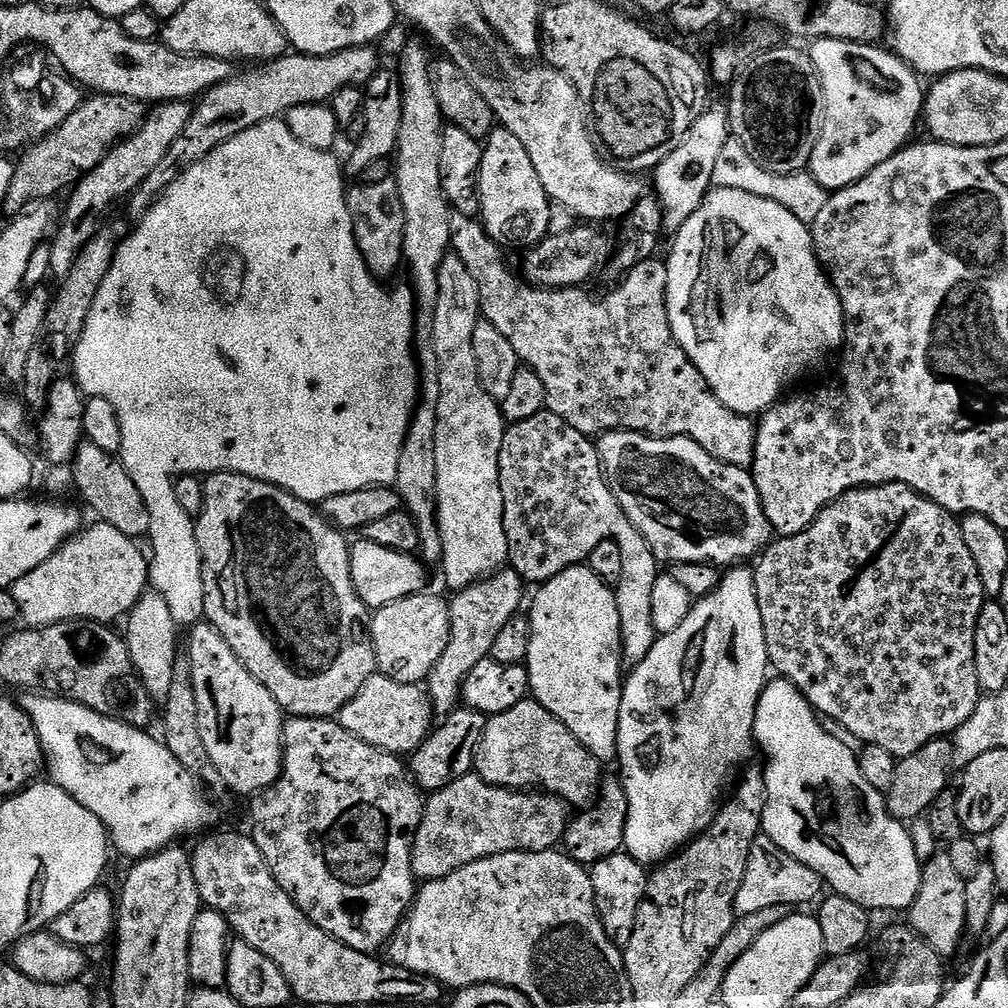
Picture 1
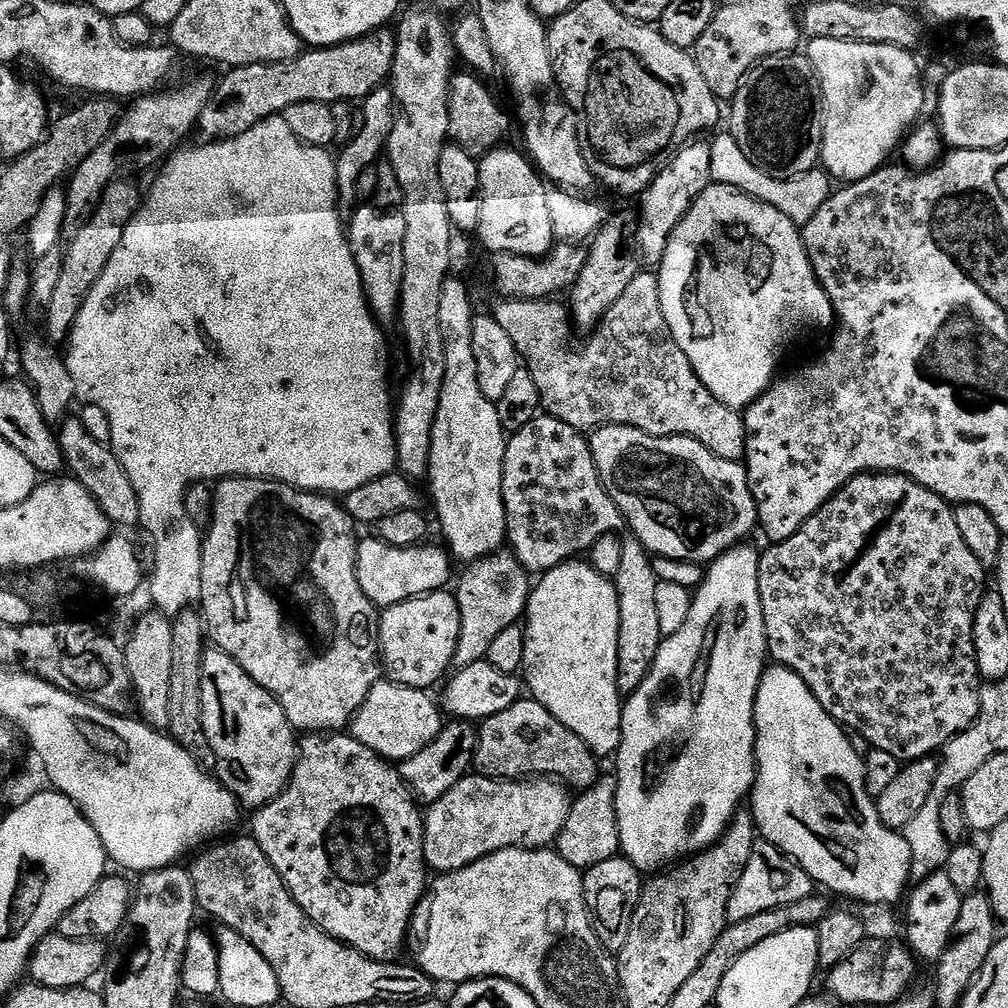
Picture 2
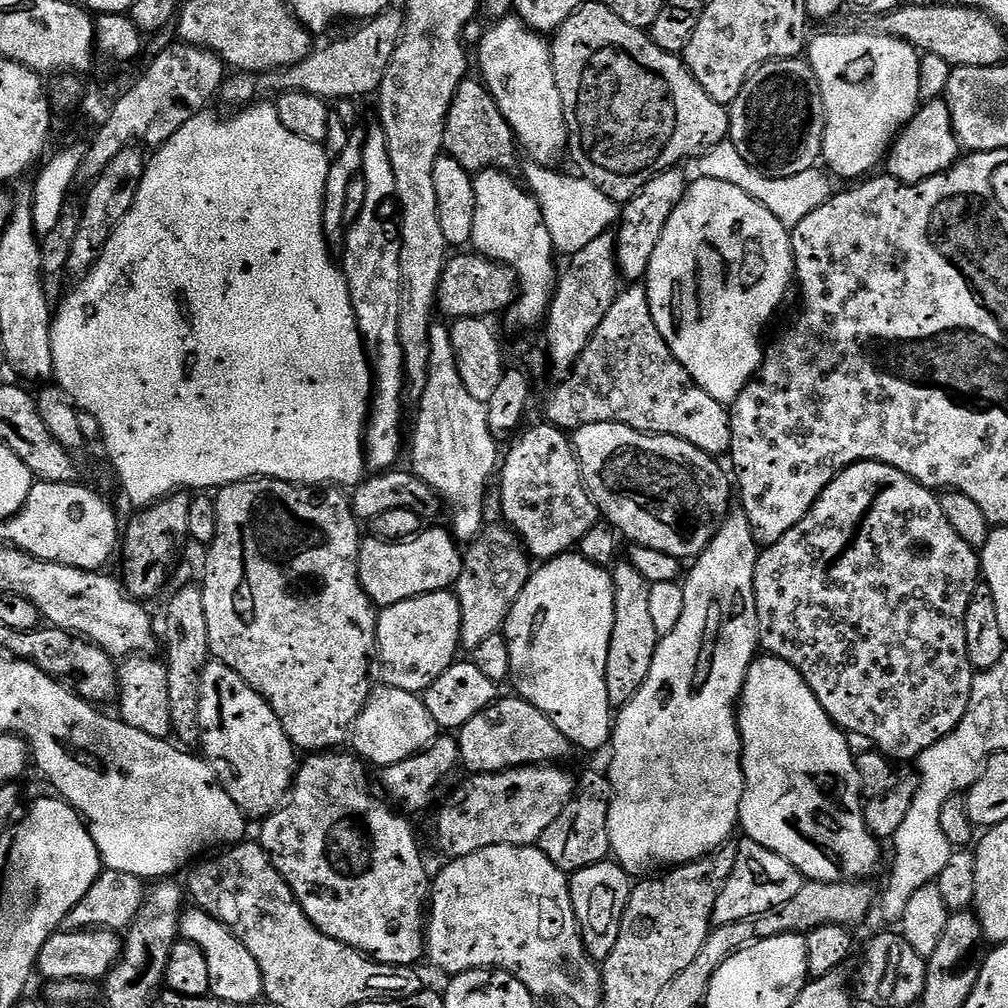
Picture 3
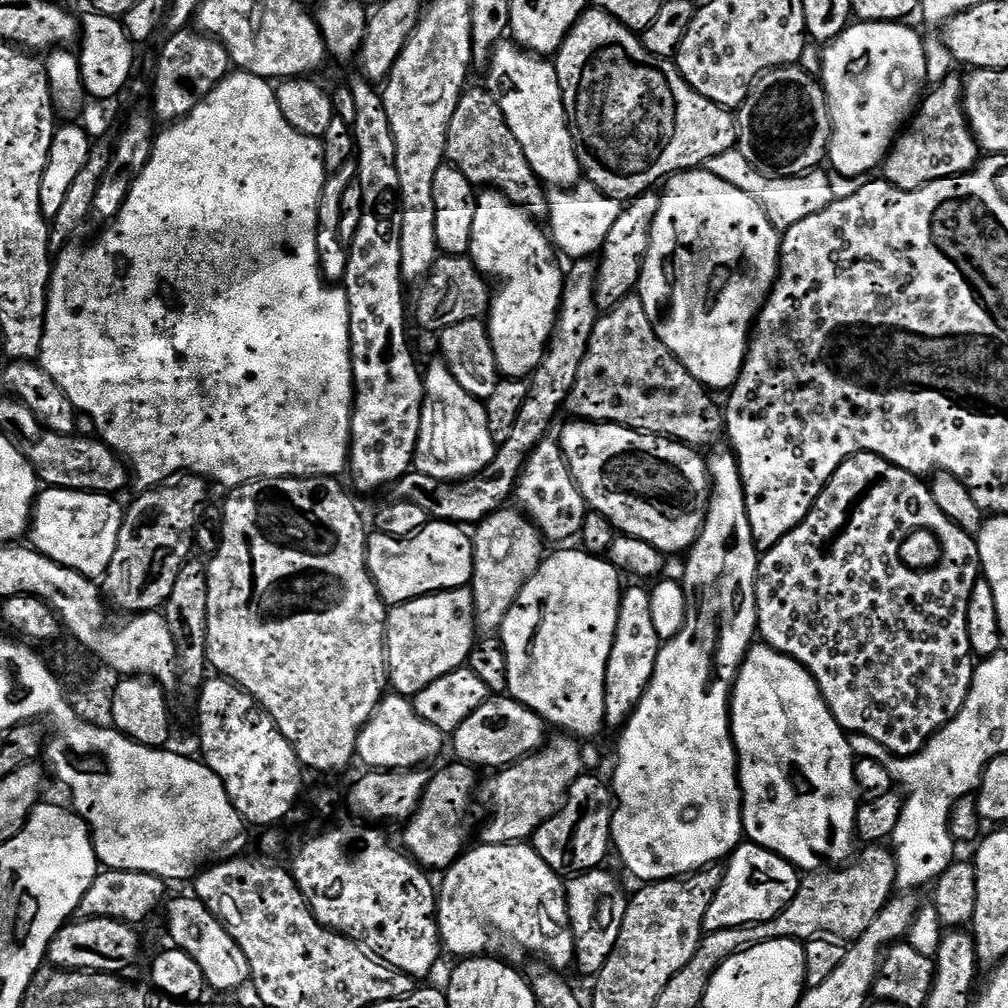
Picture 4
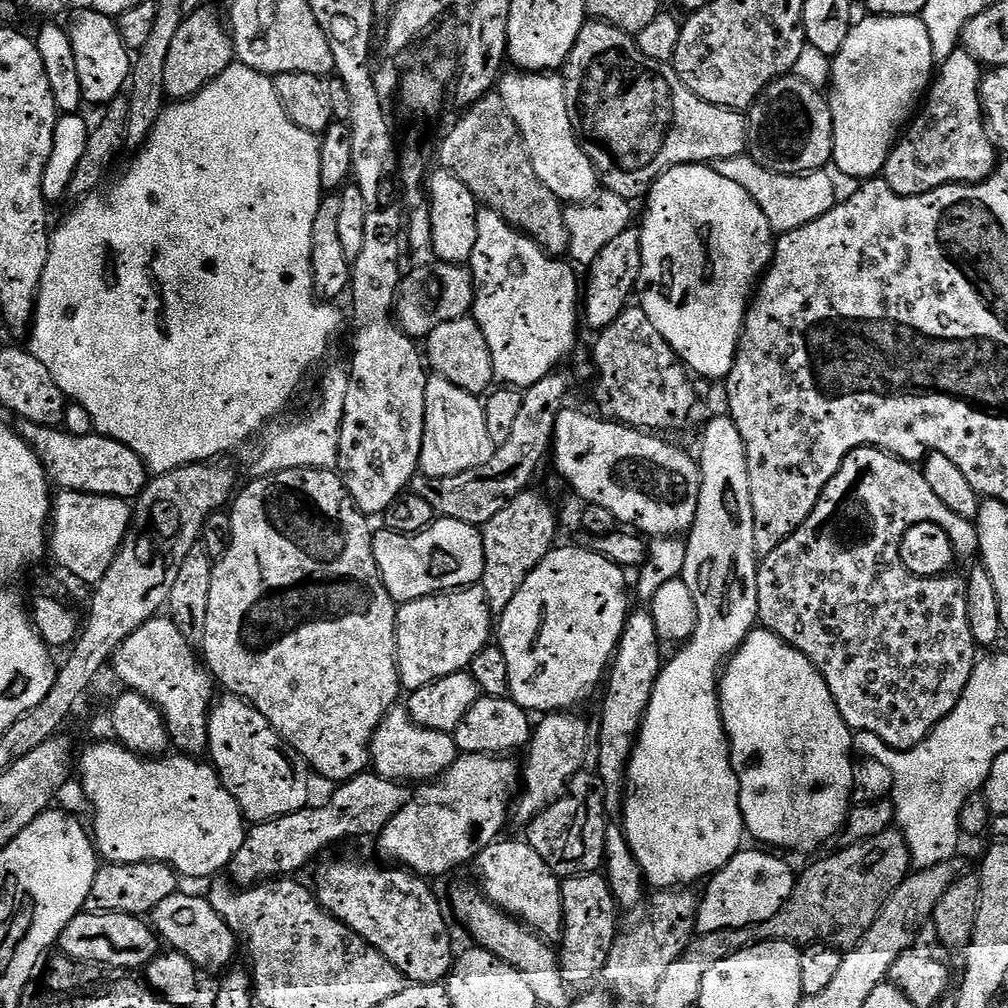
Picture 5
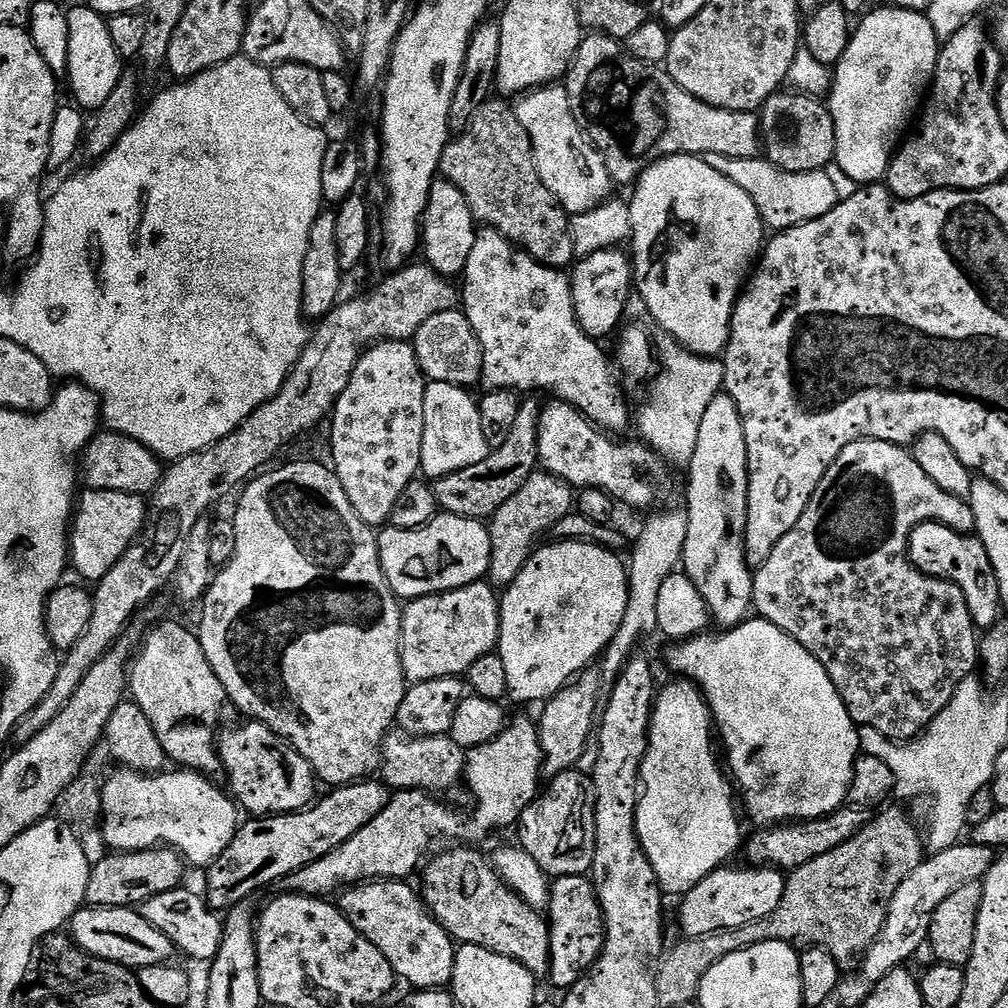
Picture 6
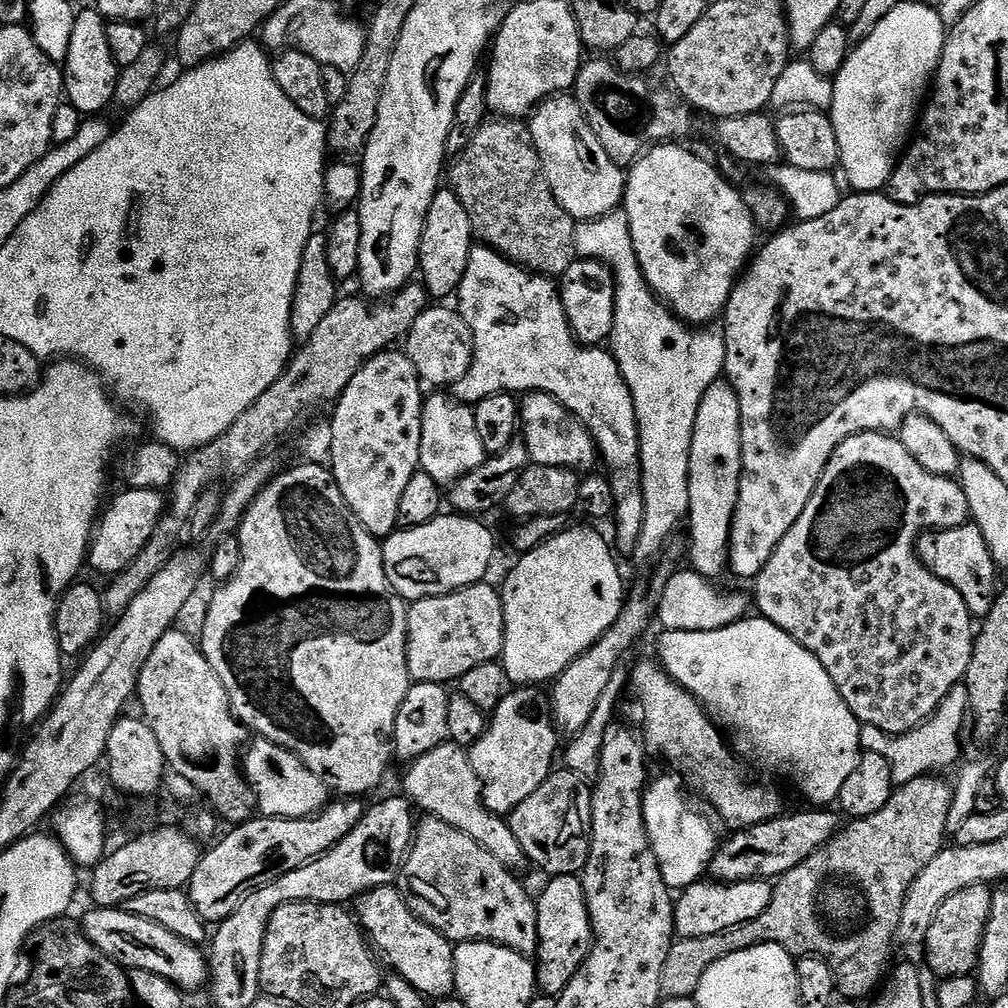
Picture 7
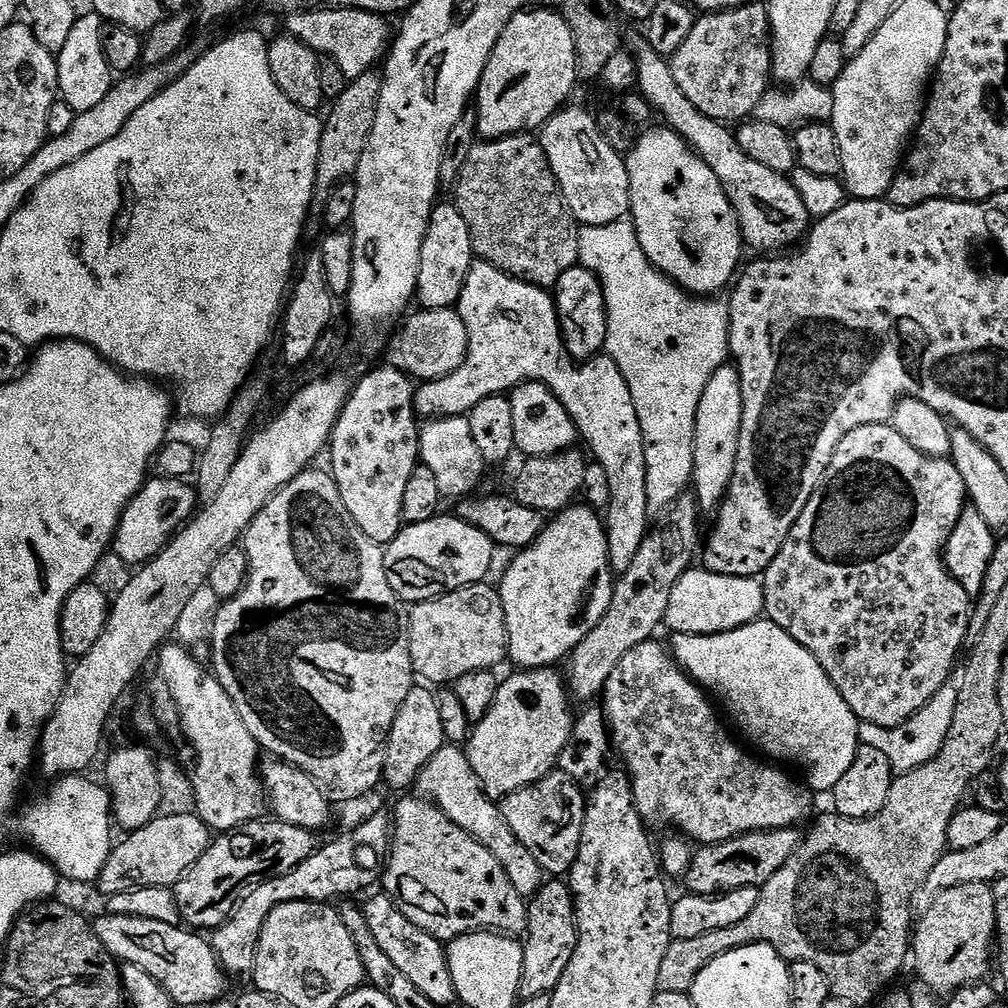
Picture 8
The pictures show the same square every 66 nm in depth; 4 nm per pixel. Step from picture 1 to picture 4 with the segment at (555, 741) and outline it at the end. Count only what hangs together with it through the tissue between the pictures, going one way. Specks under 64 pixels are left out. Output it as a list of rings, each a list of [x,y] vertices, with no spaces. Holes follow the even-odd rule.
[[[507,694],[497,695],[478,706],[456,732],[451,733],[450,748],[456,751],[455,759],[470,764],[477,770],[492,768],[499,770],[509,764],[517,764],[523,756],[530,756],[545,743],[546,722],[534,710],[522,706]]]

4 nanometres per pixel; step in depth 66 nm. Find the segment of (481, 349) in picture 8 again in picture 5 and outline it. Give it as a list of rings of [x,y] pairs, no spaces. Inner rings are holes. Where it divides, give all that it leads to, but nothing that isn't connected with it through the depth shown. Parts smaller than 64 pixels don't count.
[[[480,210],[476,217],[478,242],[474,242],[474,254],[470,261],[476,301],[472,304],[471,315],[486,338],[486,346],[490,346],[491,375],[497,376],[501,385],[523,390],[559,369],[563,365],[560,363],[575,350],[578,301],[582,296],[582,288],[579,283],[576,285],[576,272],[571,268],[571,263],[543,252],[535,240],[525,236],[514,225],[507,224],[499,214]]]

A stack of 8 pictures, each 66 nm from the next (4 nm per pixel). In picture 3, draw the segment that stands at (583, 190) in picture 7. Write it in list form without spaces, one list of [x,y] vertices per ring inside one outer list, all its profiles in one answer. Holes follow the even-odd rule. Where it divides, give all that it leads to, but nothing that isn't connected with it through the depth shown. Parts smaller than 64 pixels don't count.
[[[503,16],[495,21],[492,28],[480,40],[480,72],[482,83],[488,89],[488,93],[494,98],[498,110],[506,118],[517,143],[531,155],[535,163],[545,166],[551,165],[553,159],[565,159],[569,151],[568,123],[564,117],[562,106],[562,94],[556,85],[554,78],[554,66],[552,65],[552,49],[549,41],[543,35],[537,34],[531,28],[527,28],[519,16]]]

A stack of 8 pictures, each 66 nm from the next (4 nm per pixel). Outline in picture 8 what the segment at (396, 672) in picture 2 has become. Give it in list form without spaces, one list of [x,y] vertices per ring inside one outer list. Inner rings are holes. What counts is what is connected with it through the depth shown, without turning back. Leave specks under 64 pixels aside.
[[[488,582],[468,584],[464,588],[454,588],[436,596],[433,600],[423,600],[421,604],[411,605],[408,613],[410,630],[410,658],[412,670],[421,681],[432,686],[451,686],[462,674],[470,674],[483,668],[492,670],[506,660],[508,656],[508,631],[504,607],[500,601],[499,591]]]

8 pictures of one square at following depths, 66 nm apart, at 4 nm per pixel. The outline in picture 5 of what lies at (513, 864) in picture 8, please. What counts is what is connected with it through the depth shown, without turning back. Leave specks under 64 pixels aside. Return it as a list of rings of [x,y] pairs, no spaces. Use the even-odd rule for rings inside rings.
[[[407,707],[391,708],[382,718],[378,730],[372,735],[370,768],[376,775],[397,782],[431,782],[456,761],[458,749],[456,737],[450,732],[430,730],[415,724],[408,717]]]

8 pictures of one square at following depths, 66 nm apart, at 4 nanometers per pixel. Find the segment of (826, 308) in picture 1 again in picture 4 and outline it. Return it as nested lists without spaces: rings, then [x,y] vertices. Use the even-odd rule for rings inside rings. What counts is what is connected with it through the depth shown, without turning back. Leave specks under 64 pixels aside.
[[[707,170],[678,172],[675,176],[668,177],[663,188],[664,192],[662,191],[660,196],[658,214],[650,234],[650,246],[644,259],[644,269],[640,275],[638,295],[642,306],[646,306],[646,314],[654,326],[658,338],[679,358],[682,366],[686,366],[686,370],[692,377],[709,390],[717,390],[716,388],[728,390],[740,377],[756,317],[759,316],[761,308],[768,301],[768,296],[772,293],[772,287],[776,285],[776,277],[780,275],[782,232],[781,229],[773,226],[770,218],[766,218],[762,206],[758,206],[758,202],[754,202],[754,198],[750,198],[750,194],[742,194],[742,190],[738,190],[738,186],[730,186],[730,182],[722,182],[722,178],[714,178],[714,174],[710,174]]]

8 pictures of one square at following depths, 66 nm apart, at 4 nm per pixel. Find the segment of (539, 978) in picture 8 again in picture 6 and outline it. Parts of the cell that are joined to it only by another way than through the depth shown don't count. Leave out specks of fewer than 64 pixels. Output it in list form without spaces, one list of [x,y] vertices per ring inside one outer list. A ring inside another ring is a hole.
[[[557,876],[551,881],[552,889],[546,909],[548,937],[550,938],[550,966],[547,979],[559,990],[573,988],[587,974],[604,949],[604,915],[598,902],[596,887],[588,876]]]

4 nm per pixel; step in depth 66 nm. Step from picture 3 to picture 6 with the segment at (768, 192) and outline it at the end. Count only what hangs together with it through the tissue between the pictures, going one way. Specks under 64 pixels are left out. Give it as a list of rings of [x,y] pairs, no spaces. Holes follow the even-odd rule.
[[[706,154],[703,156],[706,166],[714,166],[718,174],[730,178],[734,186],[739,186],[754,198],[754,206],[758,206],[758,214],[764,220],[765,229],[773,233],[785,232],[787,228],[793,228],[799,224],[810,222],[814,218],[822,218],[822,214],[830,214],[834,206],[839,204],[842,199],[842,192],[836,189],[836,184],[827,175],[827,171],[819,172],[791,172],[782,170],[777,164],[771,164],[766,158],[755,156],[754,158],[726,158],[726,154]]]

